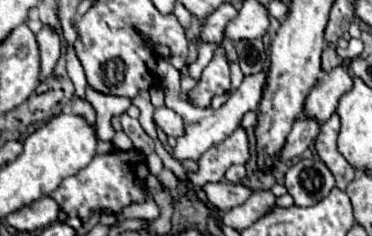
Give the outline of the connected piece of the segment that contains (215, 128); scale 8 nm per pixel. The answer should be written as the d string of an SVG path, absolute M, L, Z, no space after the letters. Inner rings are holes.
M159 57L157 75L161 77L163 87L165 87L165 105L167 105L169 109L173 109L177 115L181 115L181 119L183 119L183 129L185 129L185 131L183 131L181 137L177 137L177 143L175 143L175 147L173 147L173 157L175 157L177 161L181 161L181 163L187 161L187 159L197 161L211 145L215 145L215 143L223 141L225 137L229 137L229 135L237 129L241 117L243 117L247 111L255 111L255 109L259 107L259 101L261 101L261 97L263 97L263 85L267 85L267 71L263 71L261 75L249 75L249 77L243 79L243 83L239 85L239 89L231 95L231 99L229 99L221 109L215 111L215 109L199 109L199 107L191 105L191 103L185 99L185 95L181 95L181 91L179 91L179 87L177 87L177 79L179 79L181 73L179 73L165 57Z

